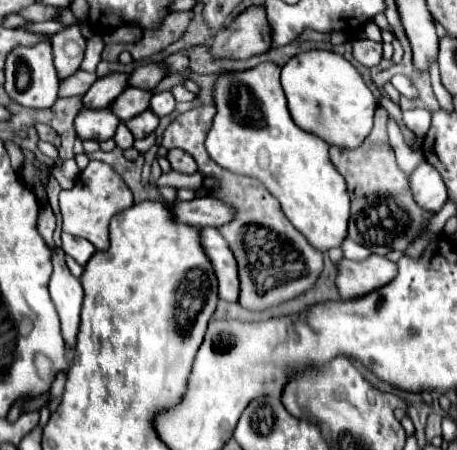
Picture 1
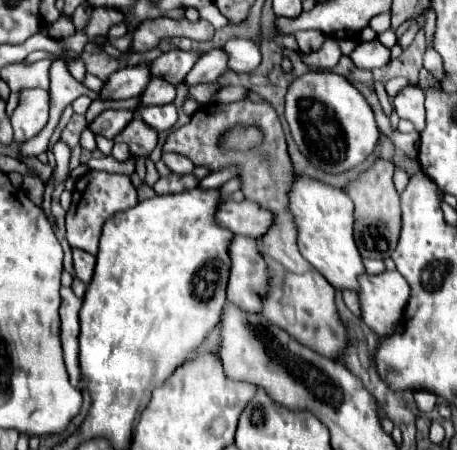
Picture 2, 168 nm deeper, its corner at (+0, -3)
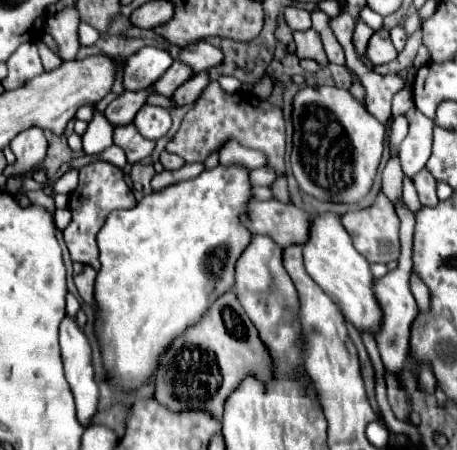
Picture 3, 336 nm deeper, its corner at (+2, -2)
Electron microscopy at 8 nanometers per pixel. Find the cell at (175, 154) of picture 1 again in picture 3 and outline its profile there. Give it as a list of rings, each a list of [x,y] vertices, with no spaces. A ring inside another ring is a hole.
[[[163,151],[161,153],[161,165],[165,167],[165,169],[179,169],[179,167],[183,167],[185,165],[185,161],[181,161],[181,157],[177,157],[177,155],[173,155],[173,153],[167,153],[167,151]]]

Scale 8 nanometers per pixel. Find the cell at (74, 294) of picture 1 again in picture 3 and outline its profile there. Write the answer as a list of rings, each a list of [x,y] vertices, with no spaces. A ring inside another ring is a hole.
[[[65,317],[61,321],[61,357],[65,365],[65,377],[71,385],[77,419],[83,427],[89,427],[99,405],[99,387],[95,383],[95,369],[91,359],[91,345],[85,333],[77,327],[75,319]]]

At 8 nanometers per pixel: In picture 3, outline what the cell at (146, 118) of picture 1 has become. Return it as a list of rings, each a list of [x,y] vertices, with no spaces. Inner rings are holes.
[[[133,123],[129,125],[117,125],[113,129],[113,143],[121,149],[125,149],[125,155],[127,155],[127,161],[133,165],[133,163],[139,163],[141,159],[149,157],[153,147],[155,147],[155,141],[149,141],[145,137],[141,137],[141,133],[137,131],[137,127]]]

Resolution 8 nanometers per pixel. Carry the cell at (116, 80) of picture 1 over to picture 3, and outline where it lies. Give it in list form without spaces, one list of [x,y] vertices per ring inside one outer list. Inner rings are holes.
[[[143,47],[125,61],[125,89],[139,91],[153,85],[169,67],[173,59],[165,49]]]

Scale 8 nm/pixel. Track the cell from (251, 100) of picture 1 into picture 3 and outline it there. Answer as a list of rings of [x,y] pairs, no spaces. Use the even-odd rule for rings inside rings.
[[[325,213],[313,219],[309,241],[303,245],[303,259],[309,277],[333,299],[341,309],[345,321],[349,321],[359,333],[371,333],[373,337],[381,331],[383,313],[373,291],[373,273],[365,257],[353,249],[353,241],[339,221],[339,215]]]

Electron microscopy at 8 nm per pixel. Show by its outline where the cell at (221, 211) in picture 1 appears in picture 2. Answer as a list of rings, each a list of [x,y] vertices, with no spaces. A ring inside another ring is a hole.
[[[225,200],[219,204],[215,212],[215,220],[219,226],[231,230],[233,234],[251,236],[251,238],[259,238],[261,234],[265,234],[265,230],[271,224],[271,218],[273,216],[269,210],[249,200],[243,202]]]

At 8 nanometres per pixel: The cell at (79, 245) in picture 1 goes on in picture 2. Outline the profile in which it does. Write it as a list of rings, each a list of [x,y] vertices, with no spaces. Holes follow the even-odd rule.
[[[73,248],[73,264],[75,264],[75,276],[81,278],[87,284],[91,280],[91,276],[93,276],[95,256],[89,254],[89,252],[85,252],[85,250]]]

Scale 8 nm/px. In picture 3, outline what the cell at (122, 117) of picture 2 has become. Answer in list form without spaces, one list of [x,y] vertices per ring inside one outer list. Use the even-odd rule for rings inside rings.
[[[153,87],[143,89],[143,91],[125,91],[123,95],[119,95],[115,101],[109,103],[105,117],[111,125],[125,125],[125,123],[133,123],[137,111],[147,103],[147,97],[155,93]]]

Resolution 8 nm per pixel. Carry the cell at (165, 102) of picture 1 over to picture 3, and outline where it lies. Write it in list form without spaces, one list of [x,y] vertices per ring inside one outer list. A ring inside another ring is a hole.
[[[145,105],[135,121],[133,121],[139,129],[139,133],[145,137],[145,139],[151,139],[151,141],[157,141],[161,139],[169,127],[171,127],[171,117],[169,117],[169,109],[163,109],[163,107],[155,107],[155,105]]]

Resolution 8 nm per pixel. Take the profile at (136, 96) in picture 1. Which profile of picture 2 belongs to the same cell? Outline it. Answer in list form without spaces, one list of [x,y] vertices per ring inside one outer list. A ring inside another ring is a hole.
[[[153,78],[145,92],[141,94],[141,102],[137,108],[143,108],[143,106],[155,106],[155,104],[169,104],[173,102],[175,98],[175,86],[167,84],[165,80],[159,80],[159,78]]]

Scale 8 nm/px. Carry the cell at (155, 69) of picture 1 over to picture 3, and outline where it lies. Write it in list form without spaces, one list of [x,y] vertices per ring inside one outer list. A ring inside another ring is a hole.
[[[199,41],[197,45],[191,45],[189,49],[181,49],[179,61],[189,65],[195,73],[217,67],[223,63],[223,51],[219,47],[213,47],[207,41]]]

